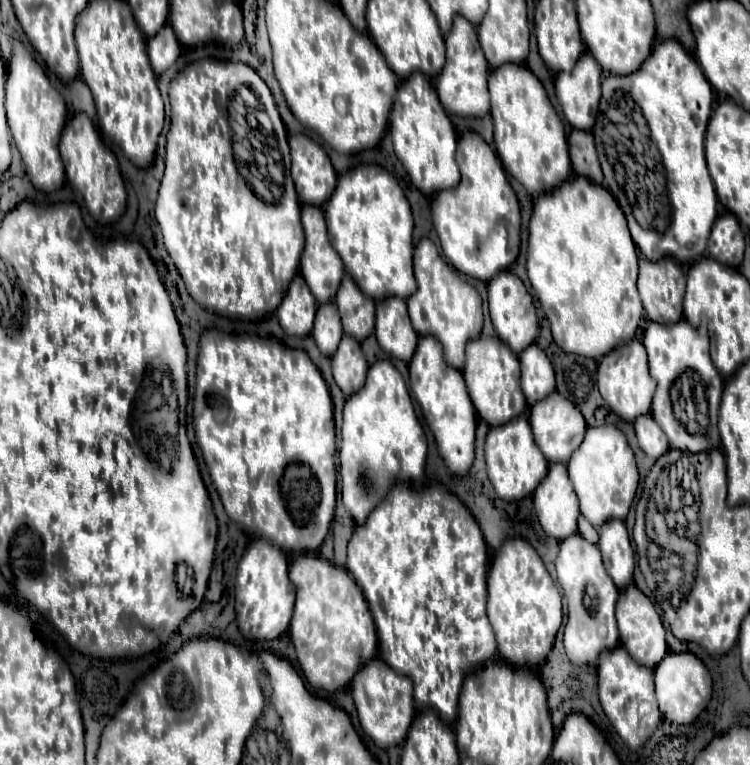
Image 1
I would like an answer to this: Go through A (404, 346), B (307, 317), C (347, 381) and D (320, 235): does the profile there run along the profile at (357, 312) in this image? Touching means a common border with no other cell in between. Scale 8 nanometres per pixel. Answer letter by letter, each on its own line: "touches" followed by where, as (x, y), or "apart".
A: touches (374, 317)
B: apart
C: touches (352, 337)
D: touches (338, 287)

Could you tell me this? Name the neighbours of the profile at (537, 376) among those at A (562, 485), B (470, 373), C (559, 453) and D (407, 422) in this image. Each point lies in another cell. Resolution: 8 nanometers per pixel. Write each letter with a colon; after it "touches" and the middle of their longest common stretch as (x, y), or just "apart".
A: apart
B: touches (520, 382)
C: touches (541, 399)
D: apart

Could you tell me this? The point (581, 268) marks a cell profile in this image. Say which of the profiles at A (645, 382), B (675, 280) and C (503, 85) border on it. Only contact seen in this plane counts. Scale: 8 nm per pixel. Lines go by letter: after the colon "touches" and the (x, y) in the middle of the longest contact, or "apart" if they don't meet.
A: touches (616, 346)
B: touches (638, 290)
C: touches (554, 188)

